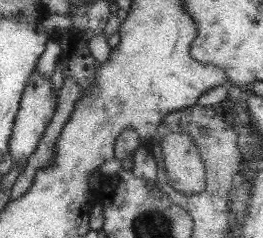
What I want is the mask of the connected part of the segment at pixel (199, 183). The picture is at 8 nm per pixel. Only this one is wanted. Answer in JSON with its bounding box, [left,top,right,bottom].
[158,136,205,197]

